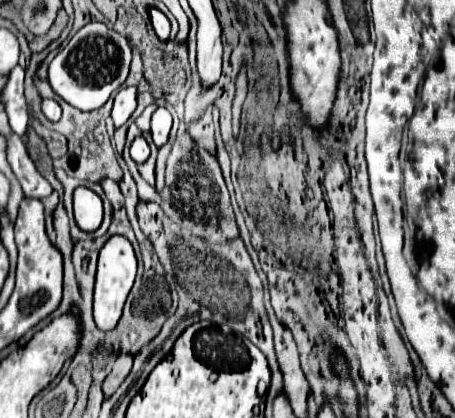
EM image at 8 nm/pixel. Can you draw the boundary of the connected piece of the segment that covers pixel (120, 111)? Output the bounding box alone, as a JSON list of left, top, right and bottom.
[111,86,137,128]

